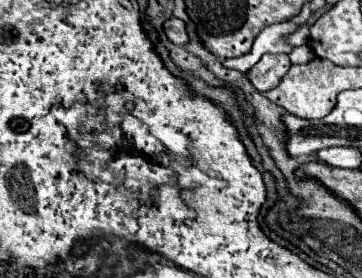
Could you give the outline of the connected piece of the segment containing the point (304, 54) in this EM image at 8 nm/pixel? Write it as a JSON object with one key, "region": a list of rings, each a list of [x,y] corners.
{"region":[[[302,45],[302,47],[294,47],[294,51],[290,53],[290,61],[294,63],[294,65],[302,65],[302,63],[308,63],[308,61],[312,61],[316,55],[314,55],[314,51],[308,47],[308,45]]]}

